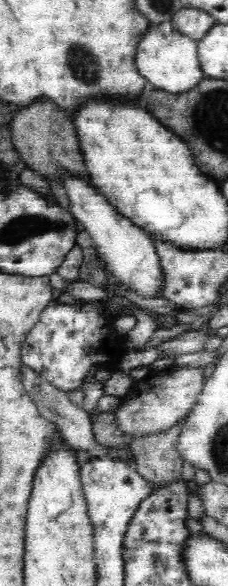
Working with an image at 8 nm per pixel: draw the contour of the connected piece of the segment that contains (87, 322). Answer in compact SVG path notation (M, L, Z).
M110 298L108 300L82 301L82 303L59 303L52 299L41 312L38 322L30 329L23 338L21 348L21 361L23 364L36 372L40 377L47 380L50 385L64 392L80 389L83 380L88 374L96 370L105 369L114 372L118 370L119 358L126 350L123 336L114 328L117 317L110 311Z

